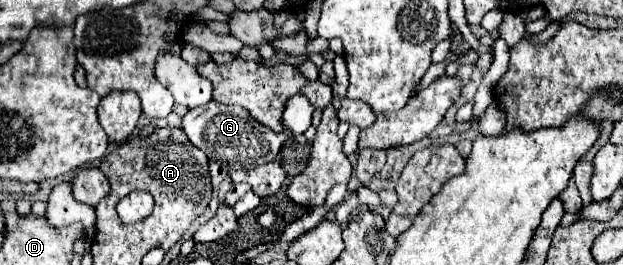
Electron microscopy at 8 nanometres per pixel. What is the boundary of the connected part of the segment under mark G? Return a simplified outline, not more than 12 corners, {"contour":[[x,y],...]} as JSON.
{"contour":[[208,102],[182,122],[190,142],[230,168],[276,158],[272,132],[242,106]]}

